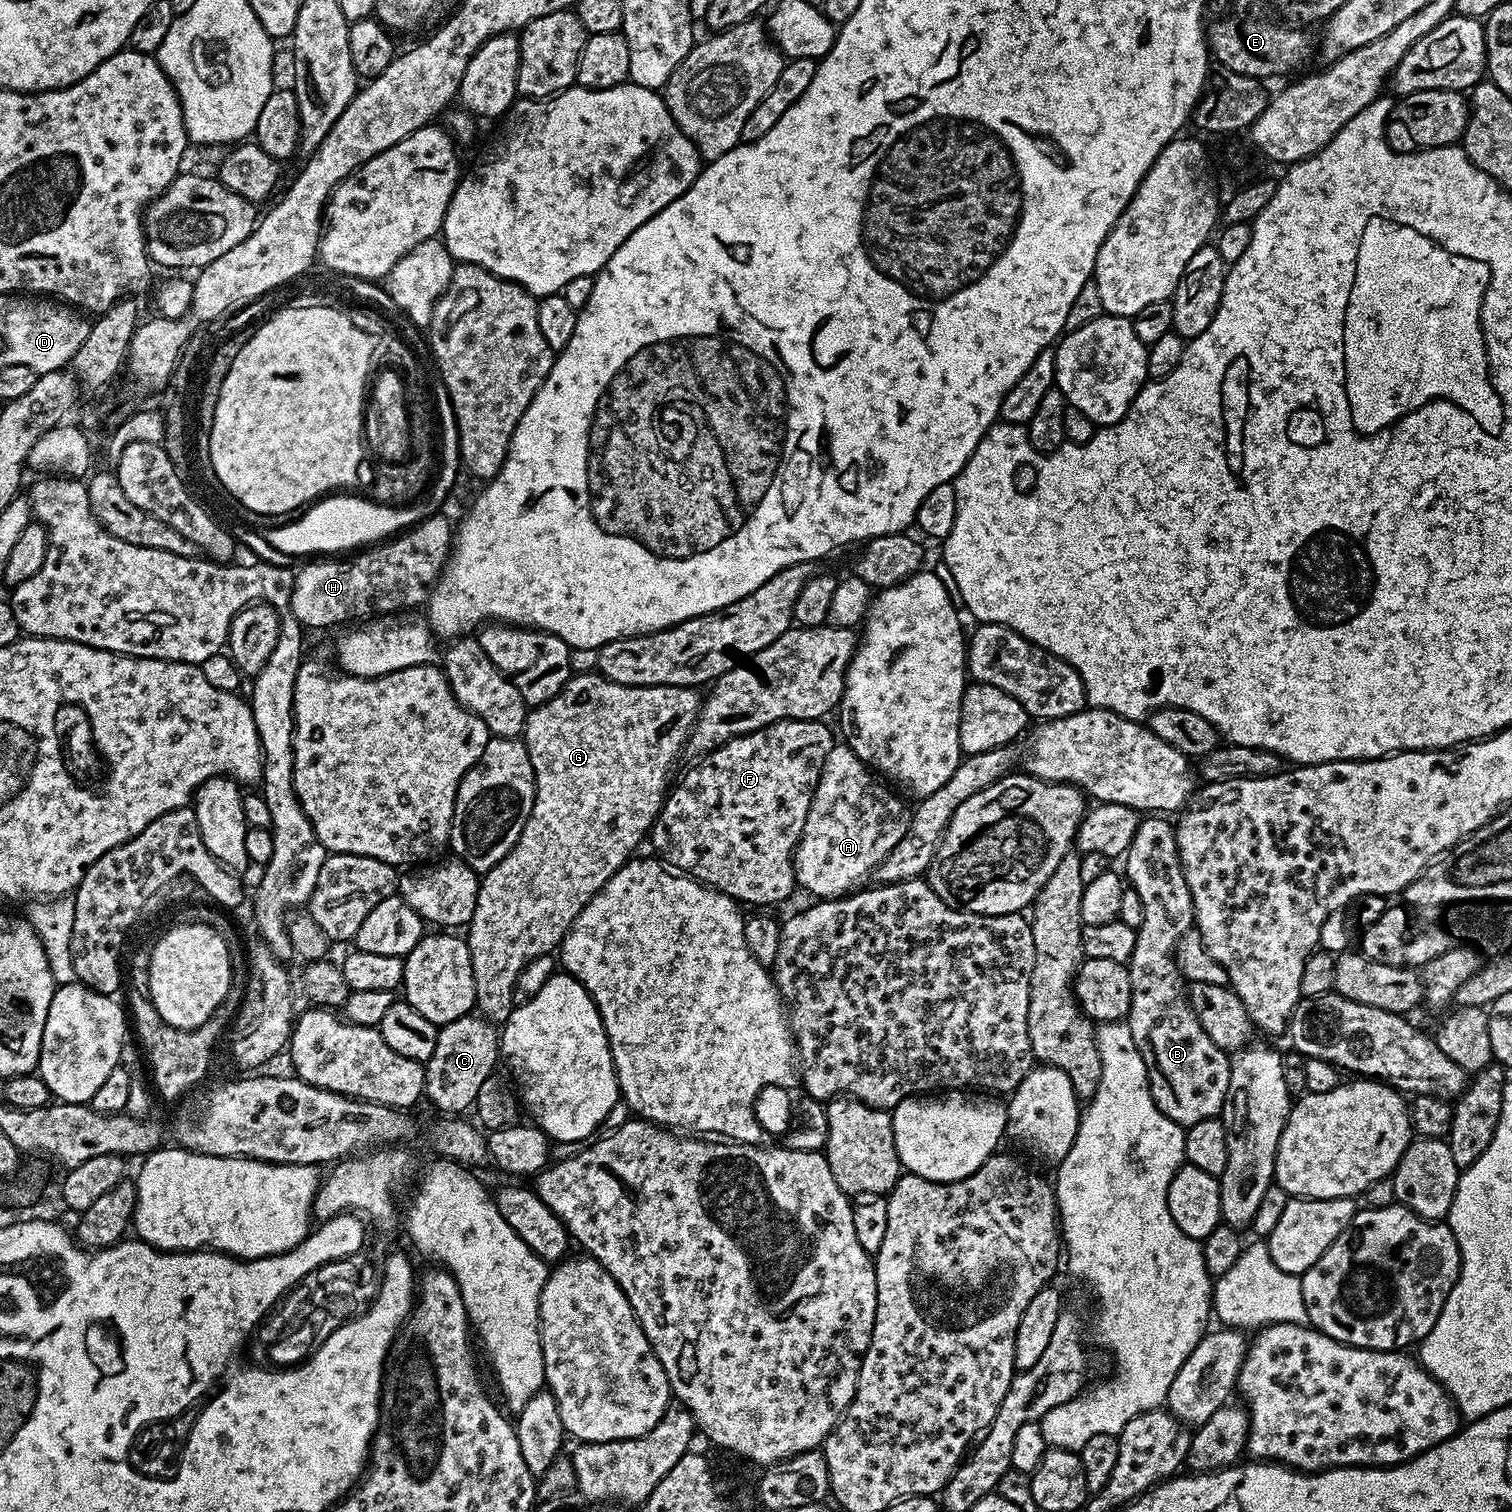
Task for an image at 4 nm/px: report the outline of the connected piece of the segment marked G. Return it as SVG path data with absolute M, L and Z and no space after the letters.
M589 670L579 674L574 674L566 682L566 686L562 686L562 690L558 694L554 694L554 698L550 698L550 702L545 704L535 705L529 711L528 722L524 725L524 730L522 733L522 739L525 746L528 748L528 753L530 754L530 762L534 766L534 774L536 775L536 797L534 798L534 806L530 810L530 818L526 818L526 826L522 826L522 834L518 838L518 842L506 854L506 858L502 858L502 862L498 862L490 869L490 871L483 873L482 879L479 881L479 888L477 890L477 905L474 906L473 918L466 925L466 939L468 941L468 949L470 950L470 966L474 970L474 994L476 995L476 1006L475 1011L479 1015L483 1016L489 1024L495 1024L497 1026L504 1025L505 1022L510 1018L514 1007L514 1001L512 995L516 989L516 979L518 974L522 974L522 970L526 967L531 960L535 960L537 956L546 956L555 953L559 949L560 944L563 942L564 936L567 935L569 930L571 930L572 923L575 919L582 913L583 908L588 902L600 890L606 886L606 882L612 875L620 869L624 864L628 863L630 857L633 855L632 852L640 844L640 839L647 837L649 835L650 829L656 822L657 816L660 814L660 808L664 804L666 799L666 793L669 791L670 783L668 784L668 771L672 768L672 763L676 760L676 755L679 757L684 751L684 744L688 740L688 735L692 733L692 727L696 725L696 719L700 713L700 706L702 703L702 696L696 688L683 688L682 686L670 686L669 684L655 684L654 686L626 686L625 684L619 684L613 680L607 680L606 677L601 676L599 671Z

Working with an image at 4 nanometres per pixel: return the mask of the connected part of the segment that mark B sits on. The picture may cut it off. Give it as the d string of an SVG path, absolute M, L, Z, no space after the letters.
M1160 814L1145 815L1122 857L1122 863L1123 875L1131 891L1142 898L1144 911L1144 921L1136 934L1134 954L1130 954L1126 965L1130 974L1130 1010L1126 1022L1130 1026L1130 1034L1134 1034L1134 1046L1138 1046L1142 1062L1146 1062L1150 1094L1158 1110L1162 1110L1162 1114L1166 1114L1166 1118L1170 1118L1175 1124L1187 1126L1203 1120L1217 1119L1224 1111L1232 1061L1229 1053L1214 1046L1214 1042L1210 1042L1210 1034L1202 1030L1202 1022L1198 1022L1194 1010L1188 1004L1185 977L1176 965L1178 942L1194 926L1194 906L1178 854L1173 821Z

